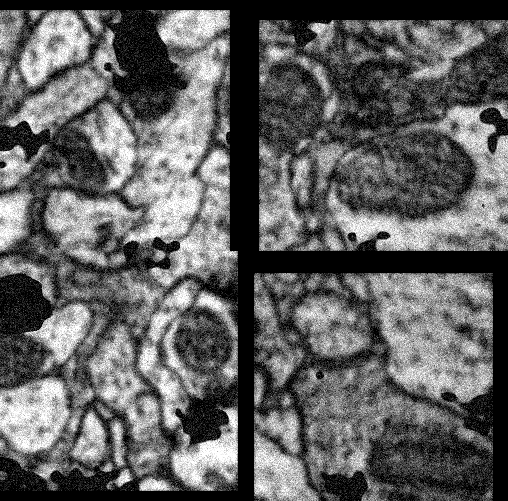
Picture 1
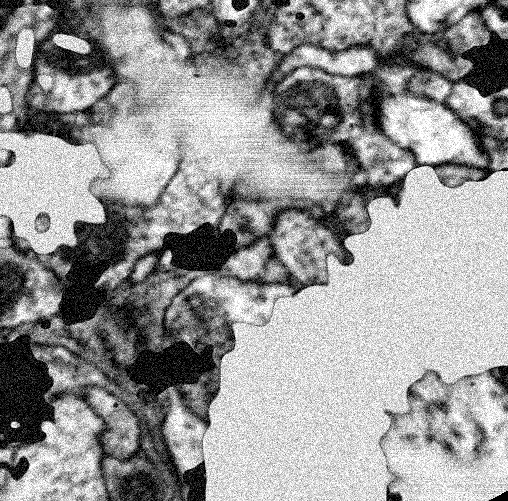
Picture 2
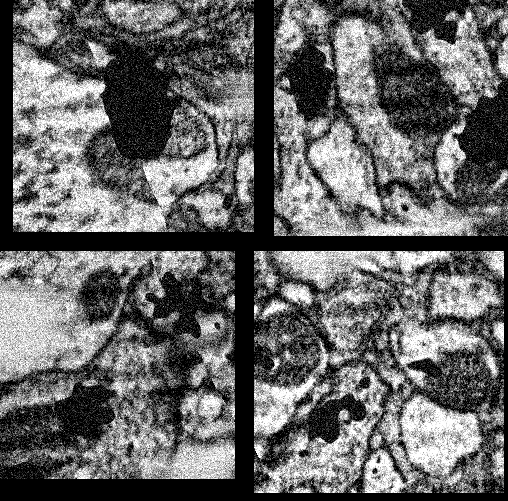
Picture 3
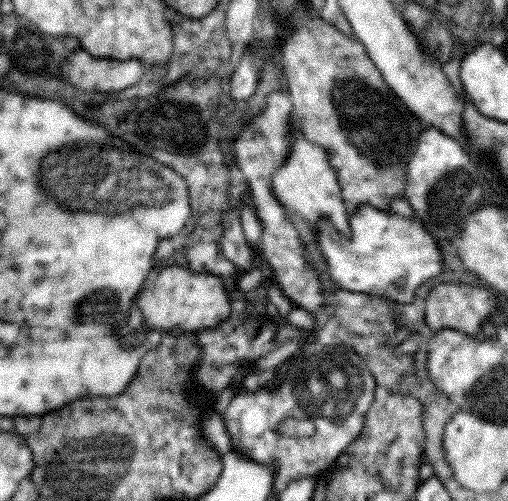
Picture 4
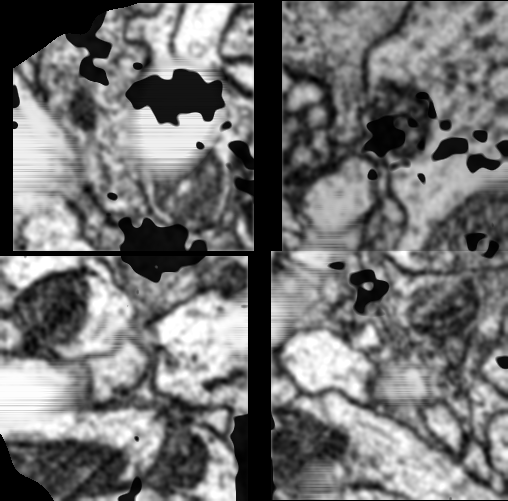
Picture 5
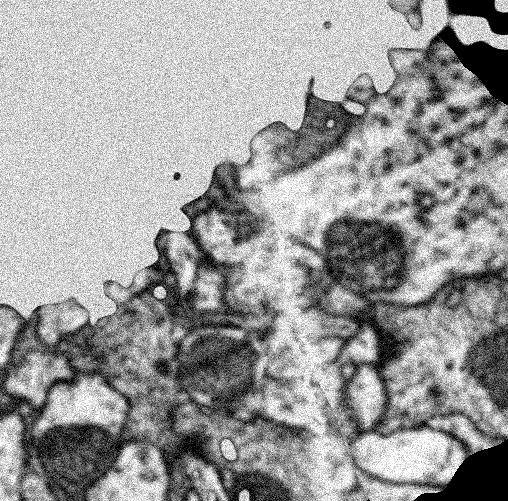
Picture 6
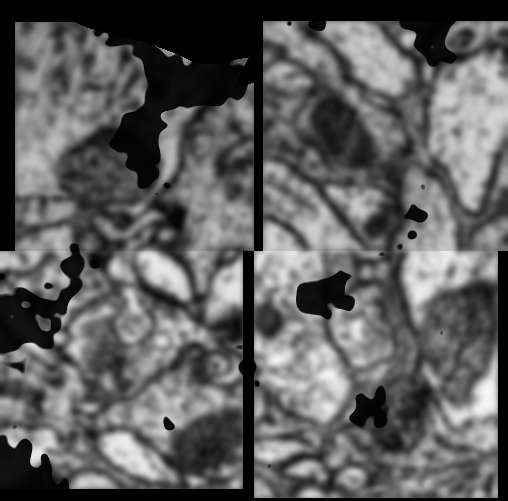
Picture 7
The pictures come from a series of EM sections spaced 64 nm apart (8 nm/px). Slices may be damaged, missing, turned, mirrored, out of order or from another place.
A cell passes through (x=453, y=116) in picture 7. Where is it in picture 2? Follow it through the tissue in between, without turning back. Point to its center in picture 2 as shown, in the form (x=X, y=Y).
(x=157, y=60)

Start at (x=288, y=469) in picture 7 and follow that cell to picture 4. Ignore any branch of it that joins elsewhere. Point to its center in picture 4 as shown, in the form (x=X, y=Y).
(x=240, y=12)

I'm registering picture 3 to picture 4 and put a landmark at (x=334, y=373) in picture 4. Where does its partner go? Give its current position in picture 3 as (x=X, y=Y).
(x=289, y=341)

